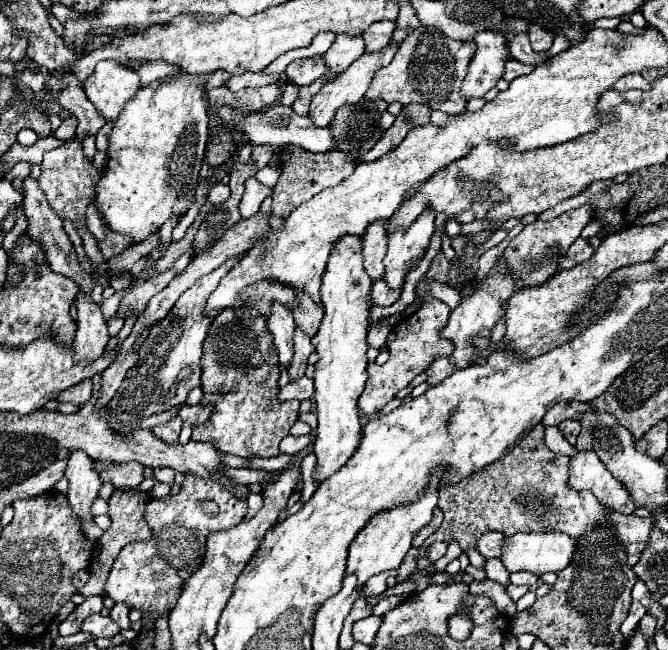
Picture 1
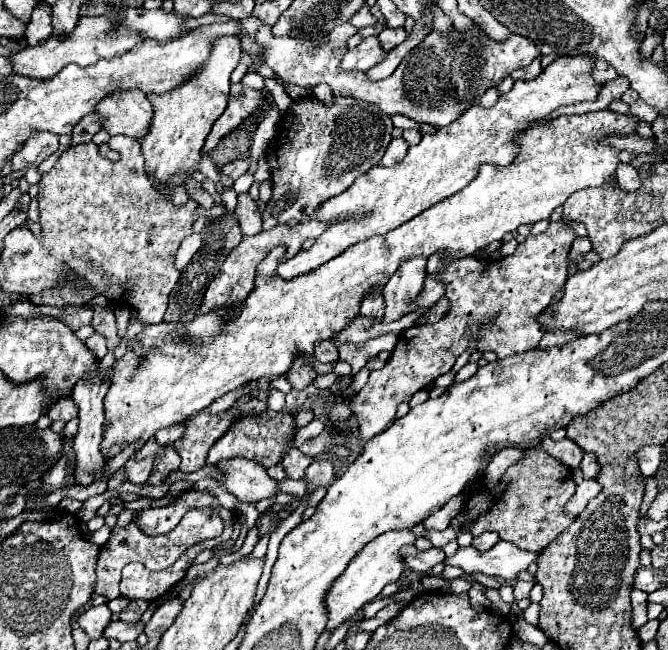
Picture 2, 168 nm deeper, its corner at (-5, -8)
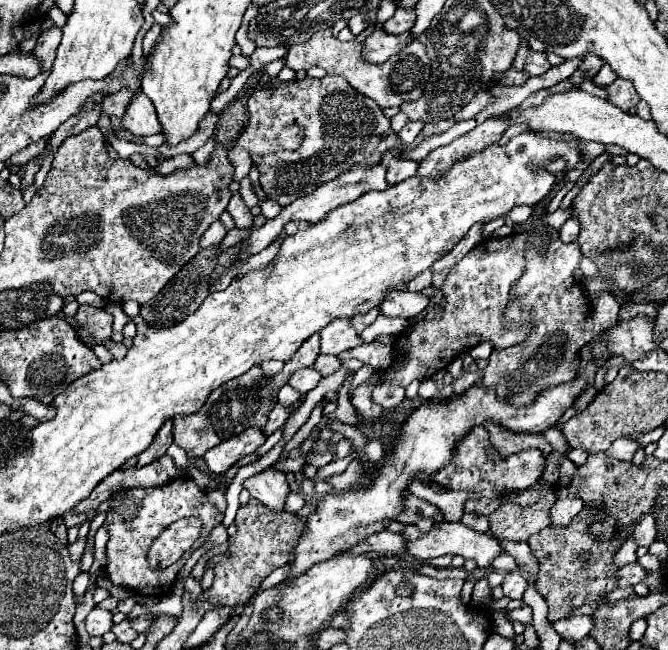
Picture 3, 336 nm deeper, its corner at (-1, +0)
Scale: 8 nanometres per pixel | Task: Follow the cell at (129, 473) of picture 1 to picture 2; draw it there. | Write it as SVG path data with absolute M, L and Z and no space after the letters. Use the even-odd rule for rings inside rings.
M152 437L150 441L144 443L142 449L138 449L126 463L124 463L124 473L126 473L126 481L134 483L134 485L146 485L148 477L152 473L152 465L154 459L158 455L158 451L162 451L162 447L156 443L156 439Z

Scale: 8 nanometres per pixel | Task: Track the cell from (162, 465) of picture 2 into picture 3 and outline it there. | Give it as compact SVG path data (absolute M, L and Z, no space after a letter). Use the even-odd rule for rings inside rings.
M168 455L160 457L158 461L154 461L146 467L116 469L104 481L100 481L100 485L96 485L96 489L84 501L80 501L74 507L74 513L86 513L86 511L98 509L98 505L102 501L106 501L108 495L112 495L114 491L118 491L122 487L156 487L156 485L164 485L176 477L182 477L182 473Z

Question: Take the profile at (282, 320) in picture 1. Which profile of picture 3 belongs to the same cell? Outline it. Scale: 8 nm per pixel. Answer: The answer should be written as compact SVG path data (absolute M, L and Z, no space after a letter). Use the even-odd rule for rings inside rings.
M306 367L306 369L300 369L296 371L292 377L290 377L290 385L300 391L300 393L308 393L310 389L314 389L318 385L318 381L322 379L322 375L314 369L314 367Z

